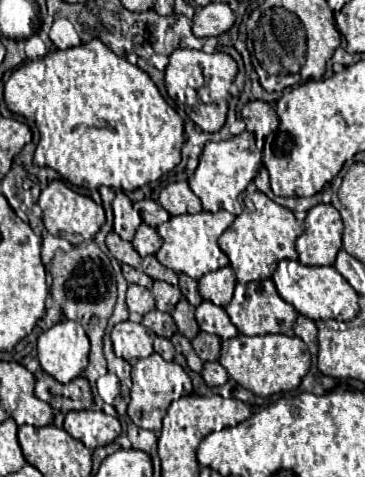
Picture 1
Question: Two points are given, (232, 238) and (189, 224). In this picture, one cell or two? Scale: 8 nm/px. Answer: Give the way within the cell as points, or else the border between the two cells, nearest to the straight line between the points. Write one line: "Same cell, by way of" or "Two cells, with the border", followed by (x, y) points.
Two cells, with the border (230, 265), (229, 258), (219, 247), (218, 240), (231, 226), (235, 216)

